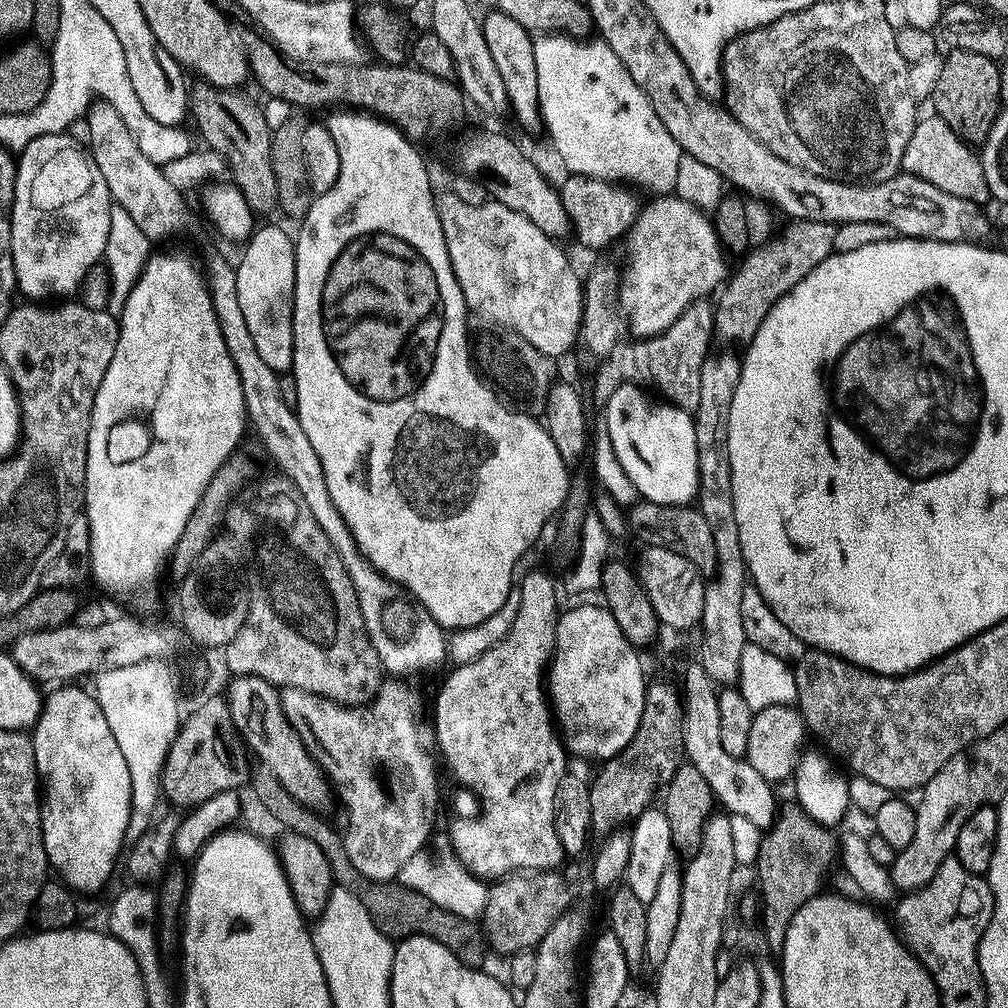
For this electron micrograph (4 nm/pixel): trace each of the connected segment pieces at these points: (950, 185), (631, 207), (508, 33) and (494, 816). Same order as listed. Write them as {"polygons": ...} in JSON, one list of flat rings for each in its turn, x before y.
{"polygons":[[[929,114,925,120,924,117,917,119,914,134,910,134,910,142,906,142,900,167,907,175,922,178,922,182,930,182,938,186,938,190,946,190,946,194,954,194,954,198,981,206,989,203,986,174,979,155,973,145,956,134,940,116]],[[565,175,564,185,559,185,558,191,562,202,566,206,566,212,572,222,572,232,588,248,608,248,616,239,623,237,636,217,640,214,641,201,636,201,636,196,631,187,611,180,599,180,593,176]],[[495,10,483,17,482,27,486,46,490,46,490,55,494,57,494,66,498,66,498,74,502,74,502,82,506,82,506,92,512,114,528,132,541,131,542,119,538,102,538,66,534,66,533,37,529,29,522,27,514,18]],[[528,572,524,576,524,581,518,584,521,594,521,602,518,605,518,614,517,617,514,618,513,625,510,626,509,632,505,634,503,638,492,648,488,648,485,650,480,657,478,657,474,661,470,661,469,664,462,664,456,667,453,667,453,672,449,674,448,677,444,680,444,685,440,688,440,693,436,696,436,744,440,747,440,752,444,755,444,760,446,763,452,767,452,772,457,776,458,779,461,780,463,787,465,789,471,790,476,793,479,802,480,802,480,814,478,816,472,817,471,820,461,820,459,818,453,819,452,829,449,830,448,836,452,839,452,848,451,851,456,855,460,861,464,865,468,867,471,872,474,873,475,876,479,876,481,878,489,878,488,876,500,876,503,872,513,872,513,874,519,873,521,870,556,870,561,867,560,859,565,859,566,853,564,851,564,847,562,846,562,842,558,842,558,830,556,829,556,791,558,790,558,786,560,785,560,780,564,777,564,773,566,769,569,767,568,760,569,757,566,755,566,749,564,747,564,741,558,731,557,725,554,723,554,717,552,714,552,710,550,707,550,701,546,695,546,669,551,661,552,652,556,648,556,622,558,619,558,611,556,612,556,588,558,592,558,584,551,580,550,577,547,576,544,572]]]}

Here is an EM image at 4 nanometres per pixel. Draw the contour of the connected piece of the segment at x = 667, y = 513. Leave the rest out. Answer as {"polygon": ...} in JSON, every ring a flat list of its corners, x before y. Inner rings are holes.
{"polygon":[[641,499,627,509,626,515,631,535,634,534,638,539,645,540,643,542,645,545,662,546,682,554,682,558,689,560,705,578,715,573,714,538,710,535,710,526,706,523,706,518,702,518,699,507,682,504,668,506]]}

